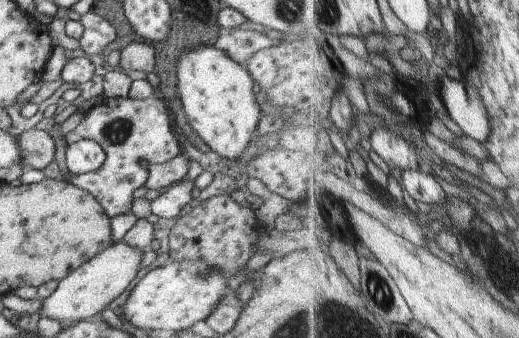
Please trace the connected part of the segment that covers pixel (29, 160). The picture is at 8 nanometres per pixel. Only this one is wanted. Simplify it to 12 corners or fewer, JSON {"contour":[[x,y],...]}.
{"contour":[[29,129],[19,138],[21,164],[43,171],[53,163],[55,141]]}

